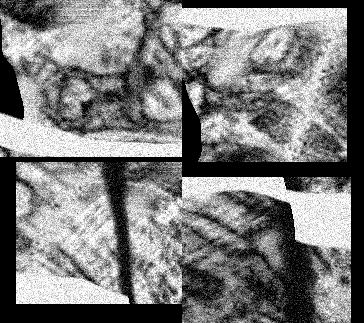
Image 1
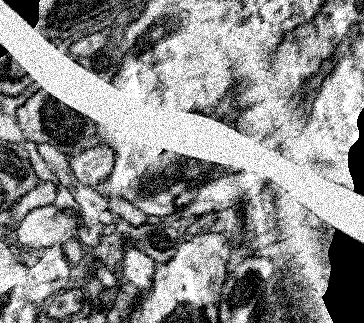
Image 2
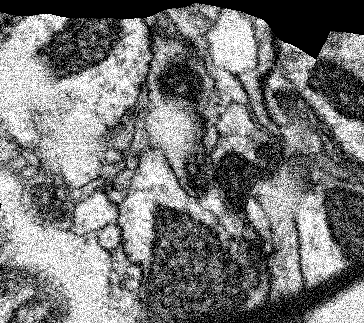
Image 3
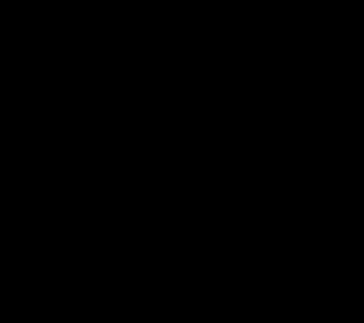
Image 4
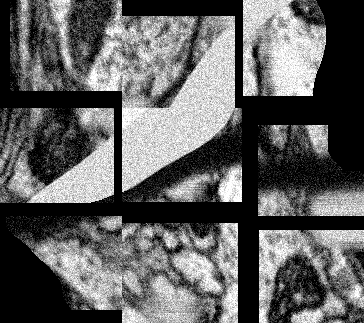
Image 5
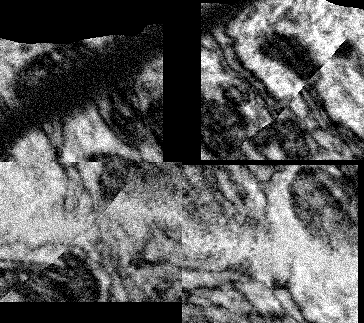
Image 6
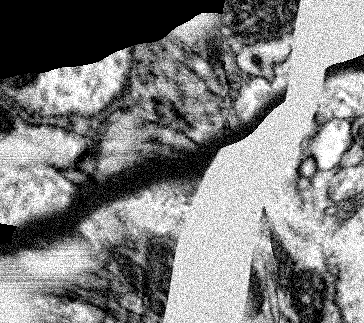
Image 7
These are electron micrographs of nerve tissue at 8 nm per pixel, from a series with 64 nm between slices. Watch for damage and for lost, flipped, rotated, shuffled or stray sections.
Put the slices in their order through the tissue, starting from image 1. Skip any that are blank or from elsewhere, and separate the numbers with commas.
1, 2, 5, 7, 3, 6

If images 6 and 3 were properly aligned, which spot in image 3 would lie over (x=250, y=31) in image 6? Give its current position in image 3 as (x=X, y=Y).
(x=276, y=89)

